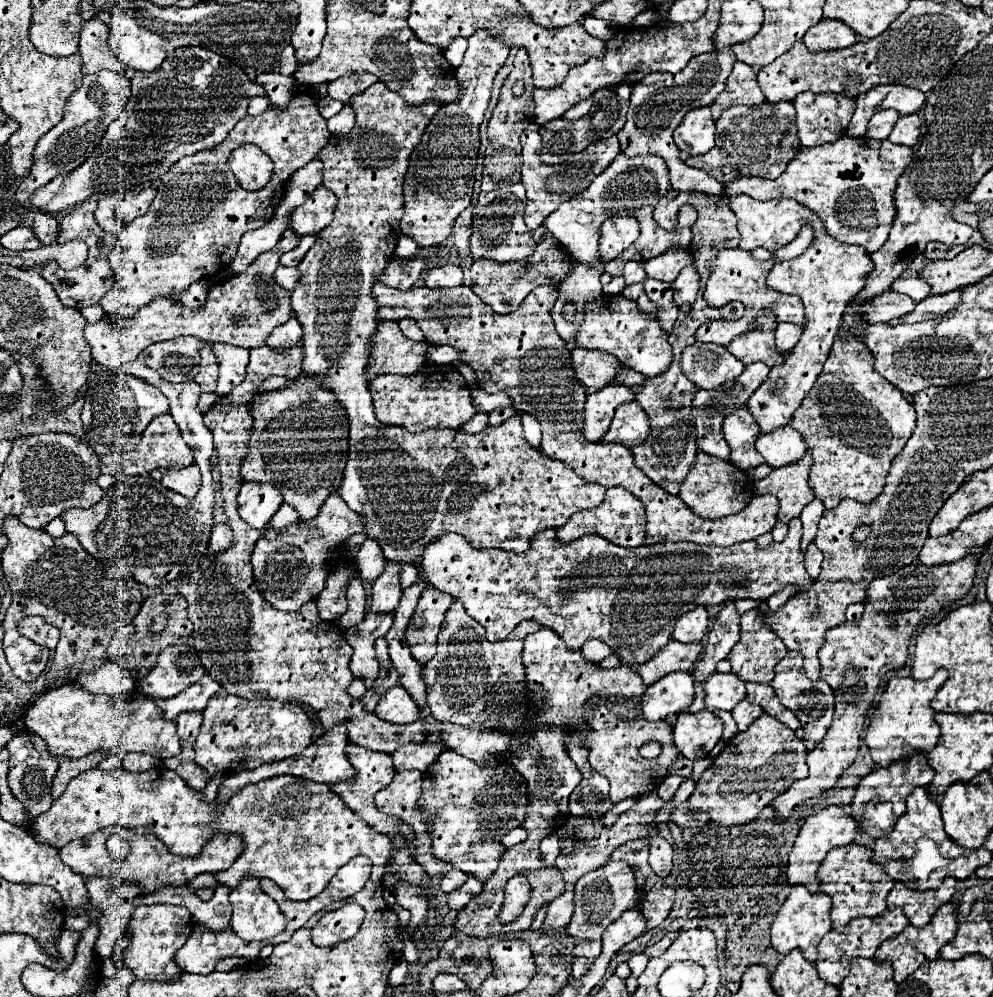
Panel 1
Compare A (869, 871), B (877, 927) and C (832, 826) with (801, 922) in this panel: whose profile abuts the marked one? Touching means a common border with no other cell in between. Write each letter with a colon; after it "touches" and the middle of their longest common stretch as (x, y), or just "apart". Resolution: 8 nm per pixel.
A: touches (828, 897)
B: touches (819, 943)
C: touches (806, 888)

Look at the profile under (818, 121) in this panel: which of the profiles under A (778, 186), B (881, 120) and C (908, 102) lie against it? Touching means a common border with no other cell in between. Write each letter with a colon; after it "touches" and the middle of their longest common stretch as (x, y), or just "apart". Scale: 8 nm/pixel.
A: touches (823, 144)
B: apart
C: touches (851, 115)

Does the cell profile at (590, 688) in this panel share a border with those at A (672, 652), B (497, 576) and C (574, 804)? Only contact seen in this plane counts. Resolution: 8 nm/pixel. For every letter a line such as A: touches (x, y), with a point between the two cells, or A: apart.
A: touches (640, 677)
B: touches (560, 637)
C: touches (607, 780)

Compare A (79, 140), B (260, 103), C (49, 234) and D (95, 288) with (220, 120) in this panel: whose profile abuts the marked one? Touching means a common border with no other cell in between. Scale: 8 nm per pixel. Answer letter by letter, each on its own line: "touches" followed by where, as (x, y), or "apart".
A: touches (91, 151)
B: touches (250, 100)
C: touches (43, 210)
D: touches (77, 205)

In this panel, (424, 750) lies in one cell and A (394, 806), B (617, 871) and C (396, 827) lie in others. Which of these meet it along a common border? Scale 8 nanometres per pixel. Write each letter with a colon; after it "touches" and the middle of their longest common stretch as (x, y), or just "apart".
A: touches (409, 769)
B: apart
C: touches (392, 762)

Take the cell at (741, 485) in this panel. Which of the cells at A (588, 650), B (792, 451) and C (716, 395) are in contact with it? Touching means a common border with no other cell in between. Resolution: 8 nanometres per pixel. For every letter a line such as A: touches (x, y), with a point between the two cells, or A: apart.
A: apart
B: apart
C: touches (712, 455)

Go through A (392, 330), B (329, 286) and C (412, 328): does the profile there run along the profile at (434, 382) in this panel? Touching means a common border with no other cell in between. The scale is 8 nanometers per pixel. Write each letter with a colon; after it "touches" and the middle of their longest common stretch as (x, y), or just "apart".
A: touches (399, 374)
B: touches (402, 426)
C: apart

